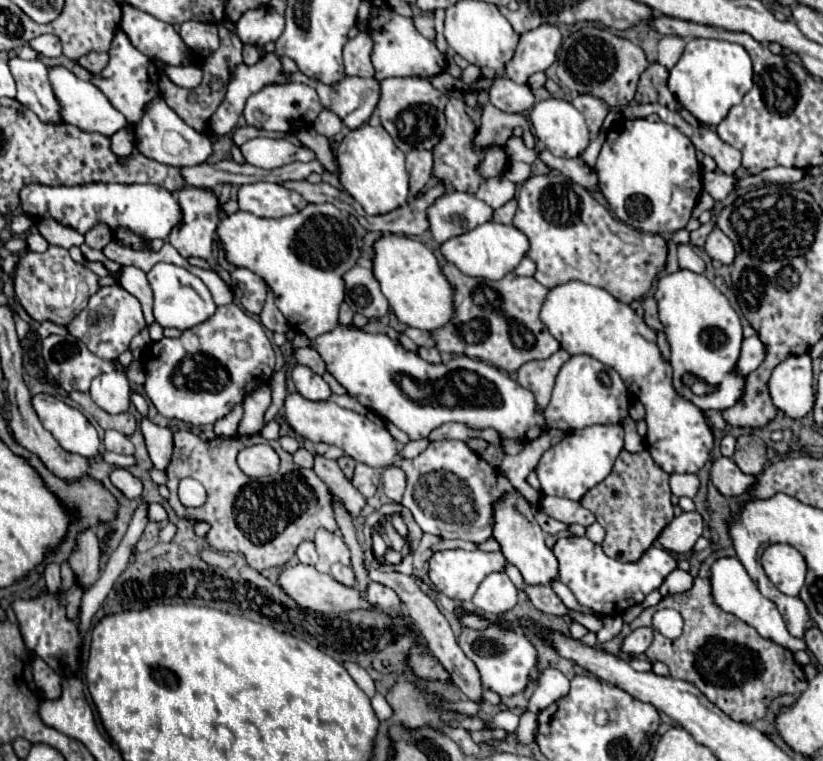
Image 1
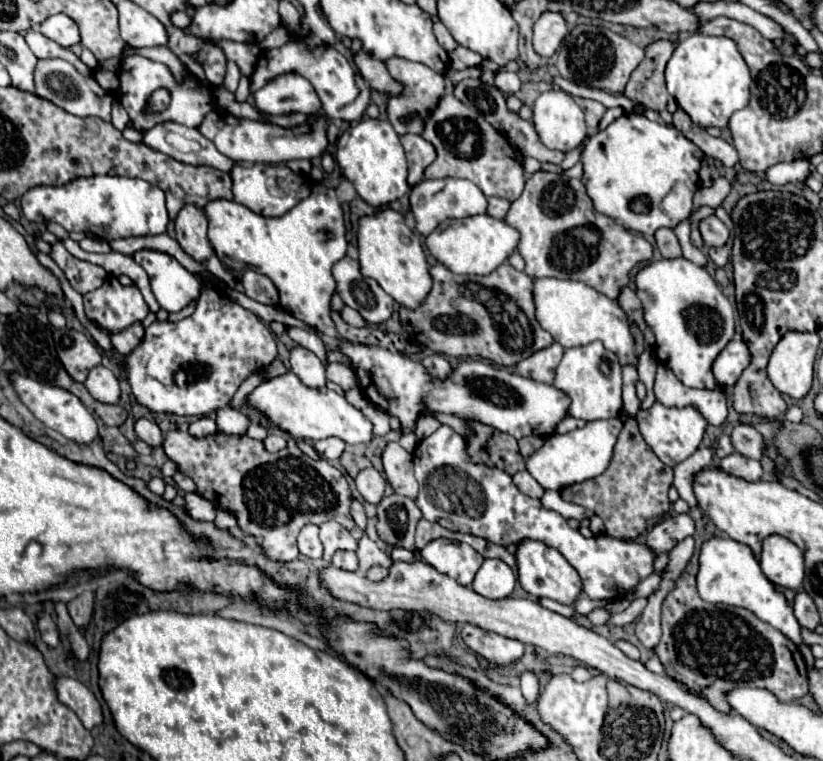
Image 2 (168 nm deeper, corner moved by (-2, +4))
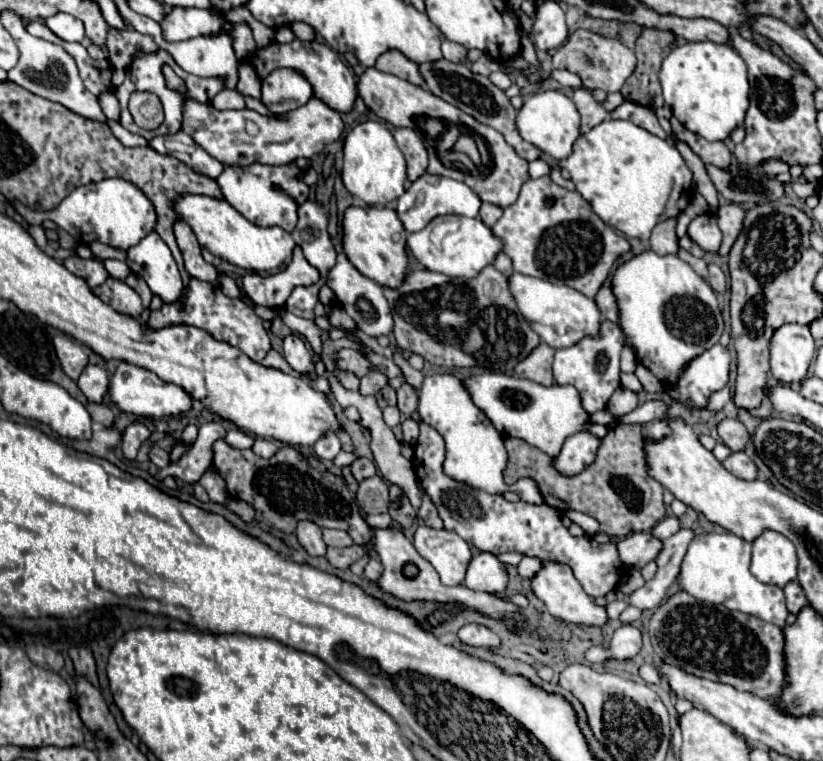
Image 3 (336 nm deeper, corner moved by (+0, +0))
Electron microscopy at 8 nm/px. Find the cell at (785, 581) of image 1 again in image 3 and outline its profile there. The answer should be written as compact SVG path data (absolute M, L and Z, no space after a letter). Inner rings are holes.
M764 530L752 542L752 564L750 572L764 584L786 586L796 580L796 548L780 532Z

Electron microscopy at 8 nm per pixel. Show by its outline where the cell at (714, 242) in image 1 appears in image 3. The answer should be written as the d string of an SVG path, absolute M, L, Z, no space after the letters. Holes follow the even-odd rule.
M712 212L696 216L688 226L688 236L704 250L704 252L718 252L722 232L716 224L716 216Z

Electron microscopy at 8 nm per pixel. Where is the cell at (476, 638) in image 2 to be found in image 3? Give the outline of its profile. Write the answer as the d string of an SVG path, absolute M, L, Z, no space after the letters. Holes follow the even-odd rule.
M466 624L458 630L458 638L470 646L486 646L486 648L496 648L500 646L500 638L488 630L486 626L480 624Z

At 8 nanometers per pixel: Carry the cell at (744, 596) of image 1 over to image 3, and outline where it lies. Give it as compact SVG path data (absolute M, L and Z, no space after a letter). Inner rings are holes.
M732 532L698 534L688 546L688 552L684 556L684 562L678 574L678 582L682 590L696 596L704 604L724 604L728 610L738 610L784 628L786 616L788 616L784 592L752 576L750 552L752 552L750 542L742 540L740 536Z

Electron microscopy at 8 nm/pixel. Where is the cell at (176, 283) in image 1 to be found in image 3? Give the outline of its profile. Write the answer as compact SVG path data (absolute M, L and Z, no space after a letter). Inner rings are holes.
M150 232L140 244L128 250L126 264L134 274L142 276L152 294L158 294L164 302L174 302L180 296L184 284L178 266L170 248L156 232Z

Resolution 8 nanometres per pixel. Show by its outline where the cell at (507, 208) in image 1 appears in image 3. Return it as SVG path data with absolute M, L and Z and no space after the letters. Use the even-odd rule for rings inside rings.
M482 204L480 208L480 220L488 226L494 226L496 220L502 216L502 208L494 206L494 204Z

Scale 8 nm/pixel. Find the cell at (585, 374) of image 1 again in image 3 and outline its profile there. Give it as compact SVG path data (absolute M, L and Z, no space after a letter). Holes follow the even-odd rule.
M610 320L600 322L600 332L596 338L584 336L572 348L560 348L554 354L554 378L558 384L572 384L582 396L582 406L586 412L604 410L612 392L620 386L620 350L624 346L622 330Z

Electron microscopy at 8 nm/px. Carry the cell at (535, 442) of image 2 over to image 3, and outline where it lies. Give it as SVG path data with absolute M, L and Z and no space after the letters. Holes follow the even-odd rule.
M638 424L612 426L600 442L596 460L576 476L562 476L560 472L556 472L556 468L552 466L552 458L524 440L506 436L504 446L508 452L504 482L508 486L528 476L538 484L540 494L548 506L560 512L578 510L596 518L600 530L608 536L624 538L632 532L648 532L654 528L654 524L658 524L664 518L666 512L662 502L664 486L646 472L644 436Z

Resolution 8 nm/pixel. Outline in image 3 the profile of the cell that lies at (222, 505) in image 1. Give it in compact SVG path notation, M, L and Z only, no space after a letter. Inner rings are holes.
M216 440L212 449L212 466L224 476L226 486L228 486L228 494L232 498L238 498L238 500L244 500L244 502L252 504L254 510L256 510L256 520L266 522L266 524L282 530L282 532L288 532L288 534L294 532L296 522L300 522L300 520L312 520L320 528L338 528L338 530L348 532L352 536L354 544L362 544L362 546L370 544L372 528L360 516L360 510L358 510L358 506L356 506L350 490L346 488L344 480L338 478L338 476L332 476L330 472L320 474L292 446L284 446L272 458L260 458L252 450L236 450L236 448L228 446L224 440Z

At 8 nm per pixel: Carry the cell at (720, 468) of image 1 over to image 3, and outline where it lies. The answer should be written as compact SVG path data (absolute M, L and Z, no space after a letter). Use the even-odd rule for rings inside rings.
M734 452L734 454L730 454L728 460L724 460L722 464L724 464L724 468L726 468L728 472L732 472L734 476L738 476L738 478L742 478L742 480L754 480L756 474L758 474L754 462L752 462L744 452Z

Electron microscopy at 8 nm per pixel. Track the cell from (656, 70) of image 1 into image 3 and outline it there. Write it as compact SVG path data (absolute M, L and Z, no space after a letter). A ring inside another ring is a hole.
M642 28L640 38L636 40L636 70L626 80L622 88L622 96L630 102L648 106L648 108L662 108L662 88L658 82L658 72L662 60L674 48L676 36L672 32L664 32L658 28Z

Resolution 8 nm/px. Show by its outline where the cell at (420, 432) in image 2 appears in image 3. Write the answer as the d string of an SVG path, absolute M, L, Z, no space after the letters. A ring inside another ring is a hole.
M406 418L402 422L402 440L408 444L414 444L418 440L418 422L414 422L412 418Z

